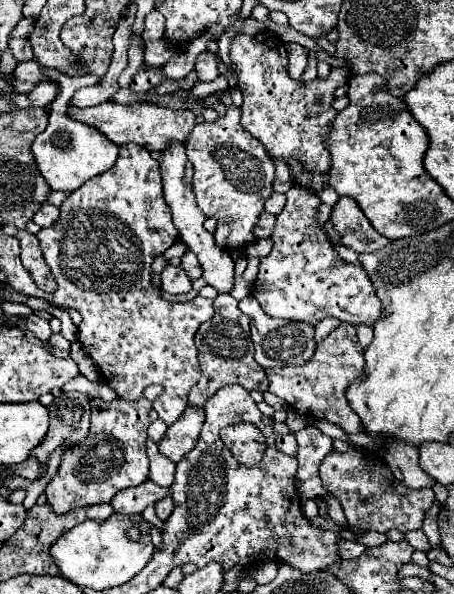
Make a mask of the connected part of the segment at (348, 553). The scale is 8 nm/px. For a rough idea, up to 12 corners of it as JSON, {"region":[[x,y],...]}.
{"region":[[341,539],[339,555],[343,559],[355,559],[365,551],[365,545],[357,541]]}

